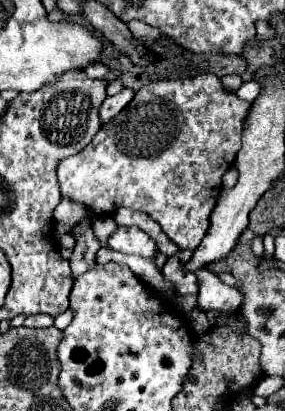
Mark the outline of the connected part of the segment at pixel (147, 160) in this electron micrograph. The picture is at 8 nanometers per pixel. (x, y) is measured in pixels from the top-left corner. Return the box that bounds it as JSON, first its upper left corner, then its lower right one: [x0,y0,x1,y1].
[58,73,250,249]

